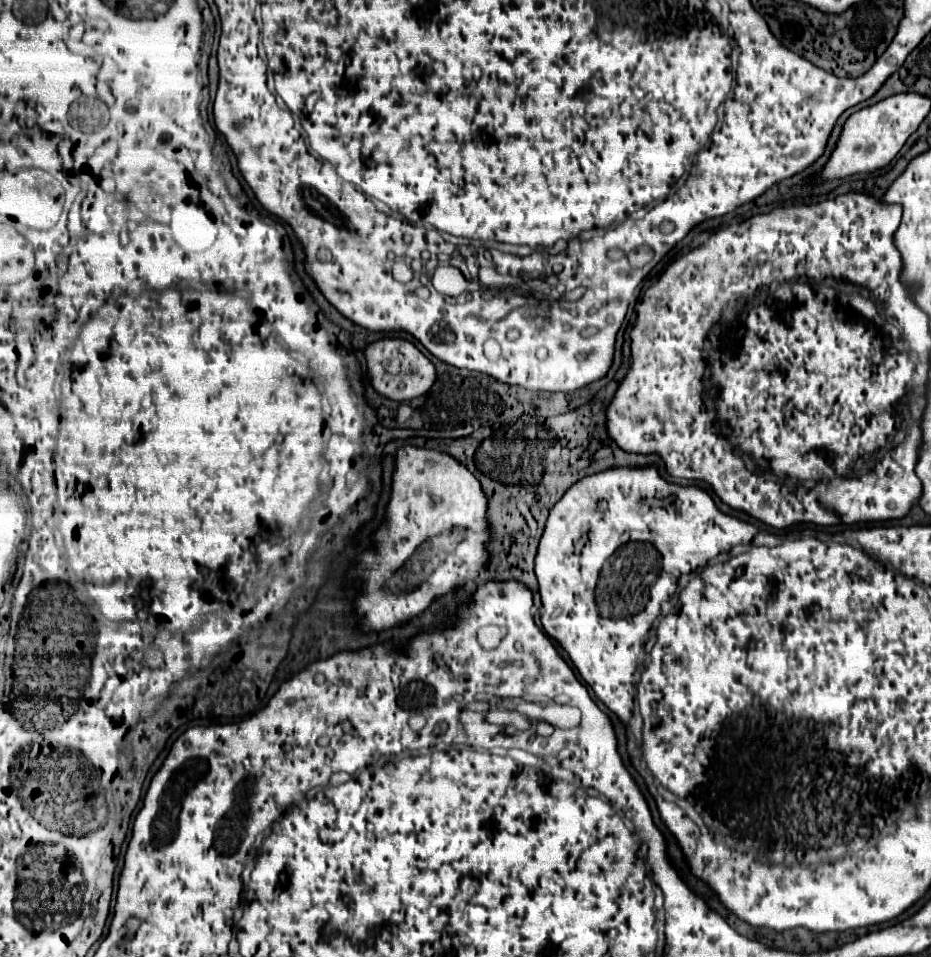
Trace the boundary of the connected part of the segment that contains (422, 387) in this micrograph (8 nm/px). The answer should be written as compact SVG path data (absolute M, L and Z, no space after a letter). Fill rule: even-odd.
M384 337L378 339L364 349L368 375L372 375L372 387L386 399L406 403L416 397L426 395L436 383L436 367L434 363L408 339L404 337Z

